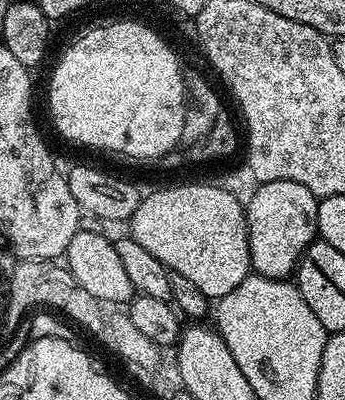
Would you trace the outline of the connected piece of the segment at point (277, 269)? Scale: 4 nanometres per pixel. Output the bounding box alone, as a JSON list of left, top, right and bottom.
[245,180,319,279]

